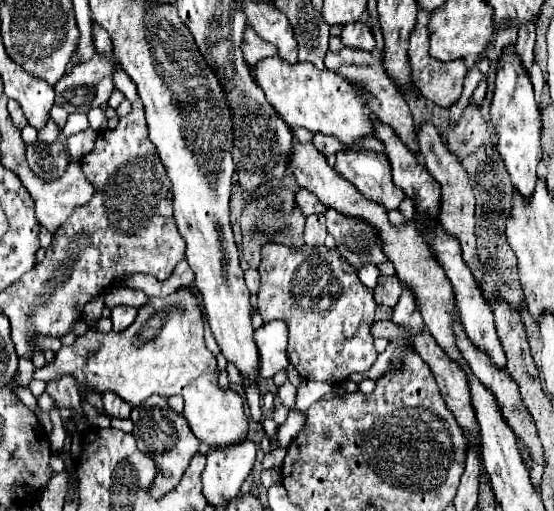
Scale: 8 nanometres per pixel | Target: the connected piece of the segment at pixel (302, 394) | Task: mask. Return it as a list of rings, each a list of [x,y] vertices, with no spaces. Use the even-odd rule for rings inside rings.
[[[302,380],[300,386],[298,386],[298,392],[296,392],[296,404],[294,404],[294,412],[306,416],[308,408],[320,400],[322,396],[326,394],[332,394],[332,386],[330,384],[324,384],[324,382],[306,382]]]

